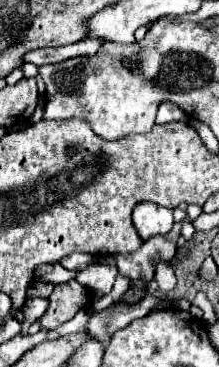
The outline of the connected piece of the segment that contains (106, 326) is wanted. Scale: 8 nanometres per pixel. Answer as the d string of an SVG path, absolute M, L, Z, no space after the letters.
M147 294L143 300L139 300L137 304L129 304L129 302L119 302L119 304L113 304L101 312L93 312L91 314L91 320L87 322L87 330L99 338L99 342L103 344L104 349L109 345L111 336L129 326L133 320L142 318L149 314L152 309L161 302L169 302L173 304L174 298L168 297L154 297Z

